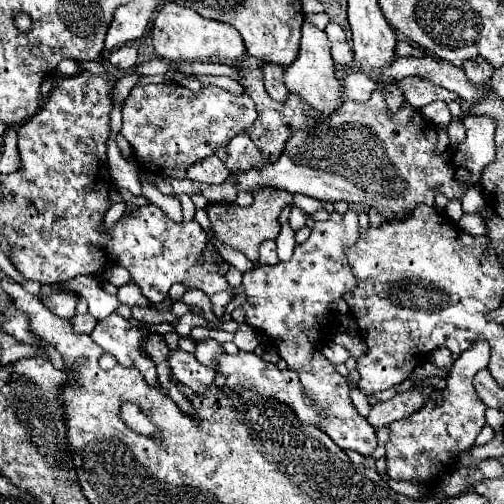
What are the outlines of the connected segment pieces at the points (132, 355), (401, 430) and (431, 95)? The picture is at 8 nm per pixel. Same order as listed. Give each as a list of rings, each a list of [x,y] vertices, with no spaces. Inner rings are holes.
[[[113,312],[109,316],[109,324],[97,324],[89,336],[105,352],[111,352],[121,366],[139,370],[149,386],[159,388],[157,370],[155,370],[153,360],[143,358],[143,354],[139,352],[141,336],[139,336],[137,326],[131,326],[123,316]]]
[[[485,340],[473,344],[453,363],[451,374],[447,376],[445,390],[431,392],[431,396],[417,412],[389,426],[391,436],[387,442],[385,456],[387,456],[387,474],[393,480],[431,486],[433,482],[451,474],[457,468],[459,454],[463,454],[473,446],[477,434],[485,426],[485,404],[479,400],[473,388],[473,379],[479,370],[487,368],[489,354],[491,350]]]
[[[403,78],[397,82],[397,86],[403,92],[405,100],[417,110],[435,100],[451,102],[457,98],[453,92],[447,92],[445,88],[435,88],[435,84],[429,84],[427,80],[419,80],[419,78]]]

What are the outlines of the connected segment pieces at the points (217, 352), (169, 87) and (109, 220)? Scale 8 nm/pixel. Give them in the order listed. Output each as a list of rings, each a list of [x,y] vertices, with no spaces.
[[[201,340],[201,342],[197,342],[195,358],[197,358],[201,364],[217,370],[217,368],[219,368],[217,356],[221,356],[223,352],[225,352],[225,350],[223,350],[223,346],[221,346],[219,342],[215,342],[215,340]]]
[[[147,84],[135,86],[123,104],[123,130],[121,134],[133,148],[137,166],[151,174],[163,174],[173,178],[185,178],[185,168],[211,156],[215,148],[227,144],[235,134],[243,132],[257,118],[255,104],[249,96],[233,96],[217,86],[203,86],[199,92],[191,92],[179,84]]]
[[[121,202],[121,204],[113,204],[113,206],[109,208],[109,212],[105,214],[105,218],[103,218],[103,226],[101,226],[101,228],[103,228],[103,230],[105,230],[105,228],[109,230],[109,228],[123,216],[123,210],[125,210],[125,202]]]

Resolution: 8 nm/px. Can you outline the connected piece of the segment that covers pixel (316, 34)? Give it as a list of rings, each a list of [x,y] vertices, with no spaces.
[[[303,20],[299,54],[293,60],[293,64],[285,66],[283,82],[289,92],[297,92],[303,100],[307,100],[307,104],[313,104],[313,110],[317,110],[313,114],[317,118],[317,122],[323,122],[323,118],[327,118],[343,102],[341,84],[335,76],[335,62],[331,60],[331,50],[327,44],[327,34],[323,30],[319,30],[317,26],[313,26],[309,20]]]

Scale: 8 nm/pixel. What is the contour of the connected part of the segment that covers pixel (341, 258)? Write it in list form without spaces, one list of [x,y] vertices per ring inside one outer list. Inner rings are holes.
[[[353,208],[345,212],[341,222],[315,222],[311,236],[295,246],[295,254],[289,262],[277,262],[275,266],[257,264],[243,274],[243,288],[247,302],[241,306],[249,326],[267,334],[273,346],[283,342],[281,358],[289,370],[299,372],[301,384],[309,396],[319,400],[327,410],[327,436],[341,448],[351,448],[369,458],[377,448],[377,430],[355,410],[349,398],[347,380],[335,370],[323,354],[325,342],[331,338],[331,328],[323,322],[323,314],[329,316],[329,306],[343,300],[347,292],[357,288],[357,280],[347,262],[347,248],[359,240],[359,216]]]

